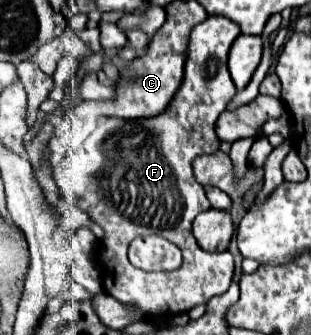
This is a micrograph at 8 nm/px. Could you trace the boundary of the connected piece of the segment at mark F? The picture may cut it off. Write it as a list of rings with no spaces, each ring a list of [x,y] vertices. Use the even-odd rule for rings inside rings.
[[[210,16],[204,22],[196,24],[190,32],[188,56],[184,64],[184,82],[180,84],[176,98],[172,98],[172,106],[168,106],[164,114],[144,118],[144,120],[128,122],[122,118],[100,118],[94,136],[90,136],[84,142],[82,150],[68,154],[52,172],[54,182],[64,198],[64,204],[84,210],[104,230],[104,238],[102,238],[104,254],[102,254],[102,246],[96,252],[96,264],[102,274],[104,292],[122,304],[134,306],[144,316],[164,316],[164,314],[172,316],[172,314],[188,312],[196,304],[204,304],[212,296],[224,294],[232,282],[232,272],[234,272],[232,254],[204,252],[200,250],[192,234],[192,220],[200,212],[210,208],[210,202],[204,194],[202,184],[198,184],[194,178],[192,160],[202,154],[214,154],[220,146],[220,140],[216,138],[216,132],[214,132],[214,124],[236,94],[236,86],[226,66],[228,50],[236,40],[236,36],[240,36],[240,28],[228,18]],[[140,234],[160,234],[166,240],[178,244],[184,258],[182,266],[172,272],[144,272],[134,268],[128,262],[126,252],[130,242]]]

